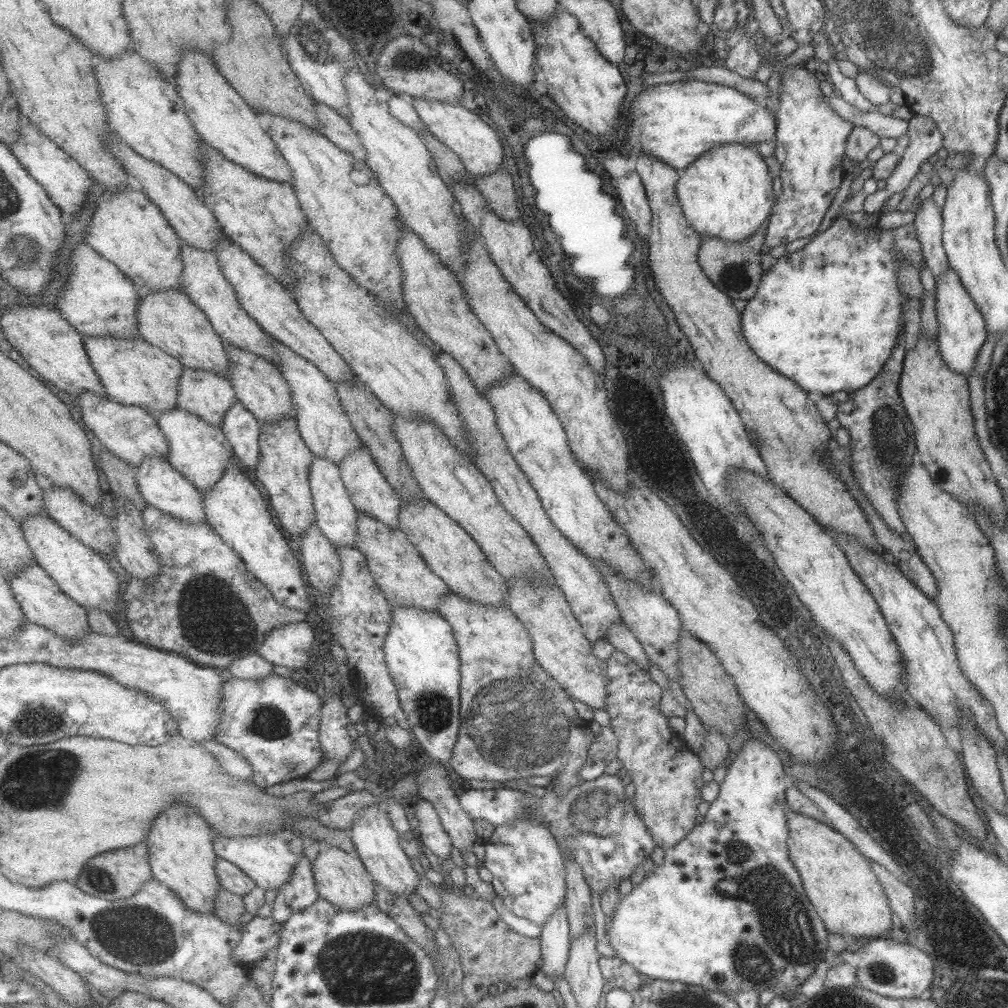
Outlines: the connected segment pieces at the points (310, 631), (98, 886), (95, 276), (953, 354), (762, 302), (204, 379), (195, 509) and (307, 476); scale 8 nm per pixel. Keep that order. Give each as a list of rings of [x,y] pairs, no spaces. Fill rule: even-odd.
[[[312,619],[301,623],[285,624],[272,631],[260,649],[260,654],[276,666],[290,669],[308,668],[316,646],[316,626]]]
[[[147,842],[120,850],[112,850],[96,856],[96,860],[88,863],[80,882],[77,884],[88,894],[100,898],[126,900],[136,896],[149,882],[155,879],[151,863],[151,848]]]
[[[86,241],[76,245],[72,261],[73,267],[70,273],[70,284],[66,287],[64,294],[58,294],[58,302],[56,304],[63,315],[68,320],[71,320],[72,324],[75,324],[76,328],[85,336],[116,336],[118,338],[127,338],[128,340],[143,338],[139,317],[143,290],[135,283],[135,280],[132,280],[128,273],[125,273],[118,264],[104,258],[100,252]]]
[[[950,264],[940,276],[935,277],[935,299],[937,320],[939,322],[936,341],[944,362],[952,370],[965,374],[968,378],[974,368],[978,351],[987,339],[988,334],[984,315],[972,302],[972,297],[968,294],[960,277]]]
[[[844,216],[842,217],[836,217],[833,220],[832,225],[830,227],[820,233],[819,235],[816,235],[810,243],[806,244],[802,249],[799,251],[781,256],[776,264],[771,267],[768,272],[763,274],[763,278],[760,281],[760,286],[758,287],[758,290],[756,291],[756,294],[748,301],[748,305],[746,306],[746,309],[741,314],[741,333],[744,335],[744,338],[746,339],[746,342],[748,343],[748,346],[758,355],[758,358],[760,360],[763,360],[768,366],[771,366],[776,370],[776,372],[780,372],[780,374],[783,374],[786,376],[786,378],[790,378],[790,380],[794,380],[798,386],[801,386],[804,390],[807,390],[808,392],[822,392],[824,395],[832,395],[834,392],[840,392],[840,390],[844,390],[844,392],[851,393],[852,391],[861,389],[863,386],[866,386],[877,374],[878,370],[880,370],[884,366],[884,362],[887,362],[887,360],[890,358],[890,354],[892,352],[892,348],[896,346],[896,336],[898,336],[898,332],[900,332],[900,326],[904,326],[904,321],[902,319],[902,310],[903,310],[903,304],[907,304],[907,299],[909,296],[905,296],[905,294],[900,294],[898,292],[899,288],[897,285],[897,270],[899,269],[899,262],[906,259],[907,261],[910,261],[920,272],[920,267],[925,266],[925,258],[923,255],[923,250],[920,244],[920,241],[917,239],[916,229],[913,223],[904,225],[902,227],[897,228],[891,228],[887,230],[881,230],[880,234],[878,235],[868,235],[868,233],[860,233],[859,227],[853,226],[848,219],[846,219]]]
[[[185,367],[179,408],[189,410],[216,428],[223,428],[229,412],[240,401],[235,384],[228,377]]]
[[[170,457],[151,458],[138,468],[137,475],[141,492],[149,504],[190,525],[208,522],[204,493],[187,476],[184,476],[183,472],[174,468]]]
[[[283,418],[281,422],[264,424],[263,458],[257,471],[257,478],[270,493],[271,505],[277,512],[276,516],[288,532],[296,538],[306,537],[306,533],[318,521],[315,496],[311,485],[311,474],[315,466],[315,452],[308,446],[307,440],[299,427],[296,418]]]

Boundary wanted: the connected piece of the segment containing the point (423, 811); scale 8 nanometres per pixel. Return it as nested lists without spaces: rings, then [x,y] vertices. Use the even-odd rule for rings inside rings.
[[[420,797],[412,810],[414,822],[419,827],[418,834],[425,845],[440,860],[450,860],[452,852],[454,852],[455,840],[444,826],[436,805],[432,801]]]

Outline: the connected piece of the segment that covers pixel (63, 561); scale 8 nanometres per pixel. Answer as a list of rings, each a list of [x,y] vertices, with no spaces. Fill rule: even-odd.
[[[50,514],[28,518],[28,521],[23,524],[23,528],[29,544],[35,549],[37,561],[56,579],[60,588],[63,588],[68,596],[77,600],[89,611],[103,610],[115,615],[118,606],[120,606],[120,600],[123,600],[124,596],[122,594],[122,580],[116,574],[116,570],[110,566],[108,558],[74,537]]]

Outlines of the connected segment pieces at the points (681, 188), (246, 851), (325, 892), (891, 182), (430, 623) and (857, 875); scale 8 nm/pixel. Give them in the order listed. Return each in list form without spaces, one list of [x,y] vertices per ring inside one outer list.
[[[719,144],[702,153],[680,172],[675,193],[686,220],[701,235],[742,240],[769,219],[774,199],[772,180],[764,158],[749,145]]]
[[[281,830],[268,836],[249,836],[248,838],[217,835],[215,841],[216,852],[220,858],[231,860],[240,865],[259,886],[267,891],[282,890],[295,876],[296,867],[303,862],[306,844],[304,837],[293,830]]]
[[[325,846],[314,861],[317,885],[322,898],[344,910],[360,910],[377,902],[378,884],[360,856],[352,856],[340,847]]]
[[[914,114],[913,117],[907,121],[909,124],[907,134],[910,140],[904,156],[902,156],[902,159],[898,162],[898,166],[894,168],[894,172],[890,173],[890,176],[881,184],[881,187],[879,187],[875,193],[869,194],[863,202],[863,211],[873,217],[873,219],[881,214],[881,209],[887,204],[890,196],[896,194],[896,192],[906,190],[910,181],[916,176],[916,173],[920,171],[921,166],[928,162],[931,156],[938,154],[940,148],[943,147],[943,134],[938,130],[936,122],[929,118],[929,116]]]
[[[394,604],[395,622],[392,633],[387,639],[387,661],[392,676],[399,685],[399,693],[405,711],[413,724],[418,745],[433,760],[449,764],[455,758],[456,747],[459,746],[463,726],[463,658],[461,647],[456,639],[455,628],[441,612],[430,612],[417,606]]]
[[[792,810],[788,813],[787,819],[789,826],[787,845],[791,861],[800,873],[810,902],[816,906],[820,918],[824,920],[825,929],[832,934],[840,934],[843,937],[854,936],[858,939],[891,936],[893,910],[888,906],[884,887],[872,870],[870,862],[864,856],[860,856],[856,847],[830,824]]]

